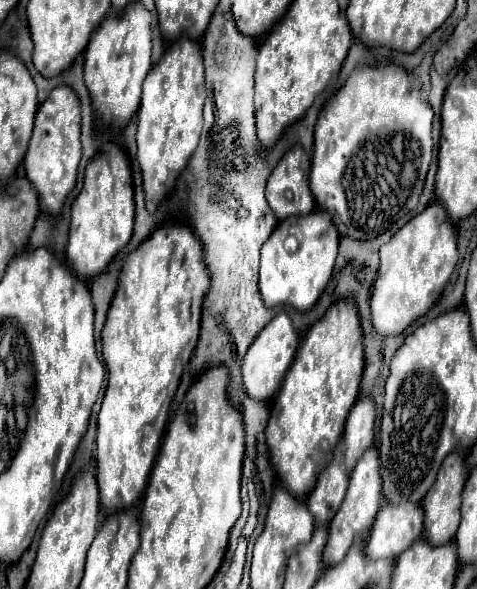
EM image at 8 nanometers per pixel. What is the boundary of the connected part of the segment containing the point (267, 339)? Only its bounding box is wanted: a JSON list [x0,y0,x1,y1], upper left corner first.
[243,313,299,401]

